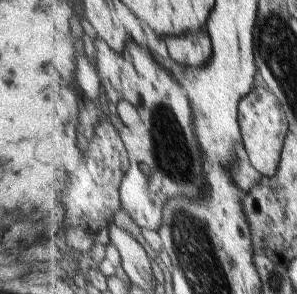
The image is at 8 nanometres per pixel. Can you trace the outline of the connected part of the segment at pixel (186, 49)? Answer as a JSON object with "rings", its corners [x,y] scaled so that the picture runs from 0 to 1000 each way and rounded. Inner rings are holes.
{"rings":[[[670,109],[663,129],[650,116],[569,129],[569,163],[576,190],[599,218],[616,221],[616,231],[704,221],[717,197],[717,143],[710,122],[690,109]]]}

